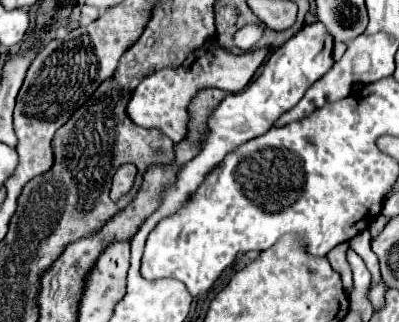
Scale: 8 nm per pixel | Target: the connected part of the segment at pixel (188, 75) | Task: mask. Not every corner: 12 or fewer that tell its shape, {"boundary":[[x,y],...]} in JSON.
{"boundary":[[216,41],[182,67],[148,75],[130,117],[186,139],[200,89],[242,91],[268,49],[232,55]]}

